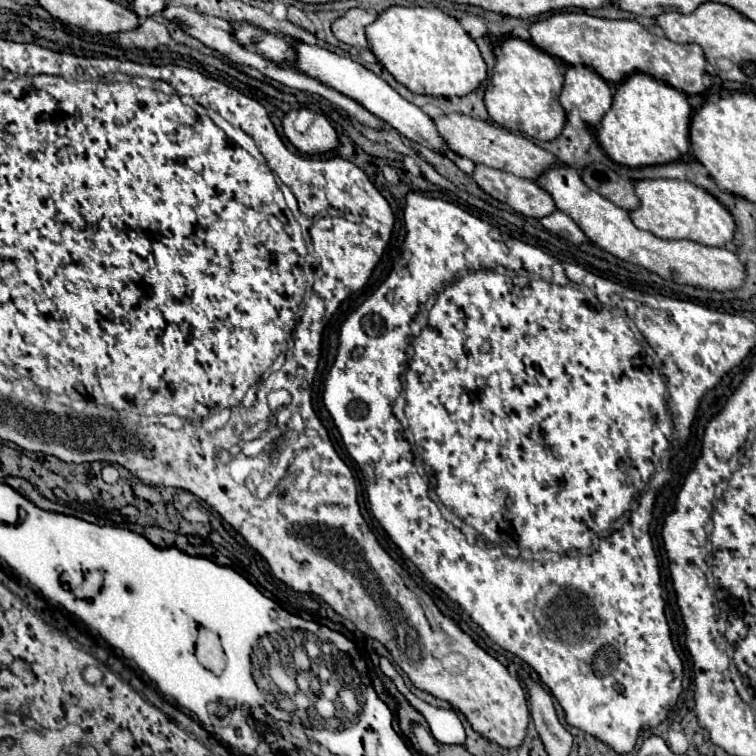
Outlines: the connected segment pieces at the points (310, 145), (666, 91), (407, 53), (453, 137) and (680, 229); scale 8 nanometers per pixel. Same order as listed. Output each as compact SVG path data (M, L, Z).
M292 111L284 117L282 127L284 127L284 135L290 139L290 143L306 155L322 155L326 151L332 151L340 145L338 141L338 133L336 129L328 123L326 117L316 115L316 121L312 123L312 127L304 133L294 129L294 121L298 117L298 111Z
M632 73L616 91L610 111L604 115L596 139L606 155L626 167L660 165L688 153L692 108L687 95L646 73Z
M388 7L366 29L370 51L390 75L412 93L430 97L464 97L488 77L474 39L438 7Z
M448 113L448 115L436 117L434 123L436 123L436 129L438 129L442 141L456 155L468 157L470 161L480 163L480 165L488 165L488 167L494 167L500 171L508 171L508 173L524 177L524 179L536 179L548 165L558 163L558 159L552 153L530 143L526 137L516 135L512 131L506 131L502 127L496 127L488 121L472 119L472 117L462 115L462 113Z
M644 179L634 183L640 207L630 211L630 219L638 229L650 231L662 239L692 239L710 247L724 247L734 239L734 217L702 187L680 179Z

